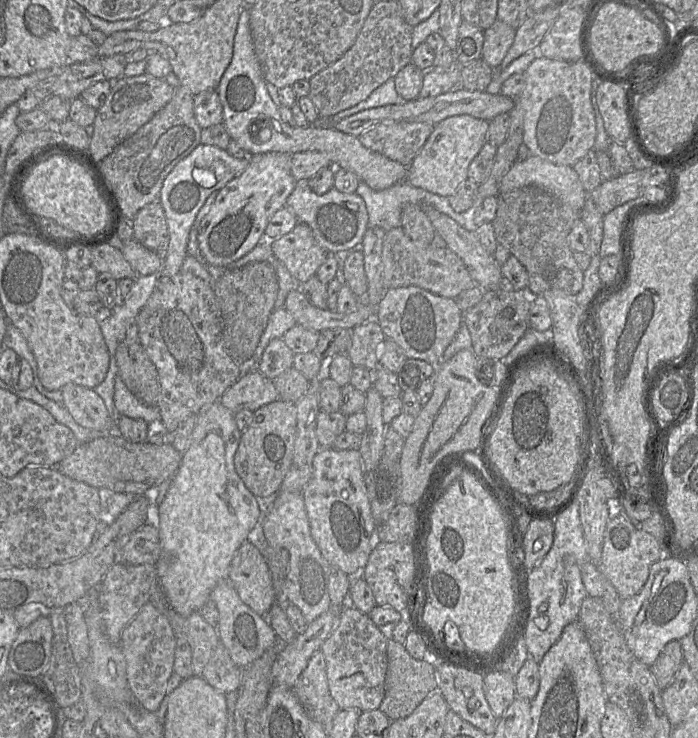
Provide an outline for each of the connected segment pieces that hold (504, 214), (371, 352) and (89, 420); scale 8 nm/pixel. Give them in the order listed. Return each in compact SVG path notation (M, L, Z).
M523 186L498 194L498 207L491 222L498 244L507 249L526 268L529 276L528 292L542 295L550 289L560 289L577 295L583 288L584 271L576 262L568 244L568 234L581 210L562 203L538 186Z
M375 319L351 329L351 344L346 354L353 366L376 371L379 368L377 348L385 339L386 337Z
M68 383L61 388L63 405L82 427L114 431L103 399L91 388Z

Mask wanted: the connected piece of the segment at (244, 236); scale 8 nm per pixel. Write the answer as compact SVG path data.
M281 152L252 155L247 168L218 190L213 205L201 221L197 237L201 259L209 267L226 267L257 245L259 239L264 235L271 216L286 205L287 198L296 186L297 181L291 173L291 157L292 154Z

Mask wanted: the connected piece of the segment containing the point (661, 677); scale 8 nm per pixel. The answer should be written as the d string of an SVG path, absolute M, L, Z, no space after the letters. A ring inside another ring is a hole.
M678 640L668 642L650 667L660 690L666 689L672 683L682 662L681 642Z

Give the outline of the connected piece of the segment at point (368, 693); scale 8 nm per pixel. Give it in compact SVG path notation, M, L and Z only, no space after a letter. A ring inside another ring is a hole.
M350 604L341 609L336 628L323 642L321 651L326 660L327 681L331 696L340 710L357 708L360 711L379 709L385 696L388 668L388 639L378 626Z

